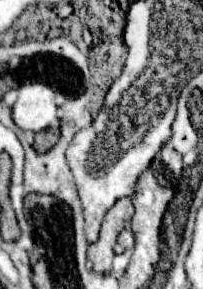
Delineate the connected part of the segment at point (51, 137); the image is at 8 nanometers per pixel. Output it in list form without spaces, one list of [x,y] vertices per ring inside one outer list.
[[[47,128],[47,130],[35,134],[35,144],[33,144],[33,148],[35,148],[37,152],[47,152],[57,140],[59,140],[59,128]]]

